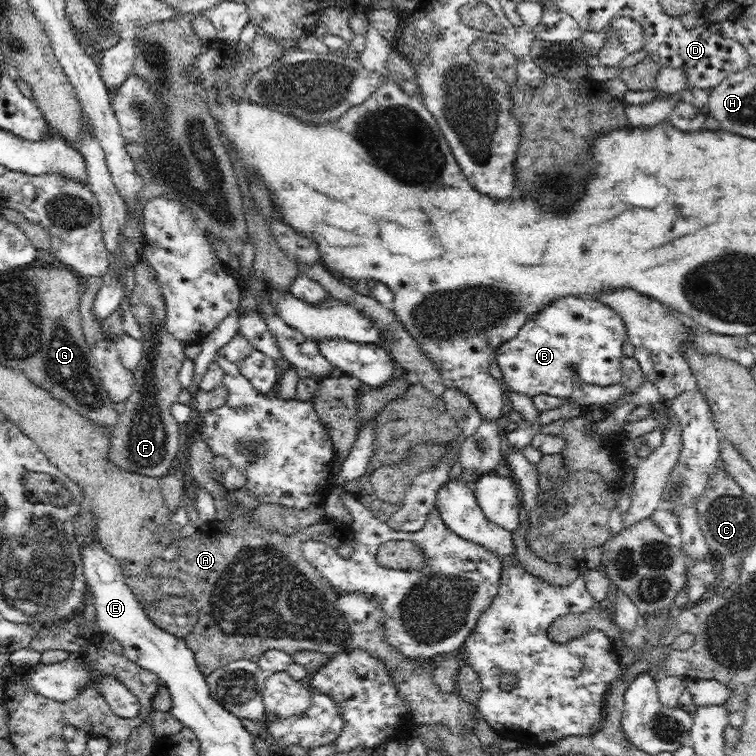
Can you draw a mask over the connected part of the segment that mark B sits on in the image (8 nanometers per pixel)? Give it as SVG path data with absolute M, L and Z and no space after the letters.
M588 296L554 299L531 316L516 338L497 350L497 363L507 388L530 395L571 398L575 376L585 383L606 386L621 382L622 346L628 338L624 320L608 305Z

